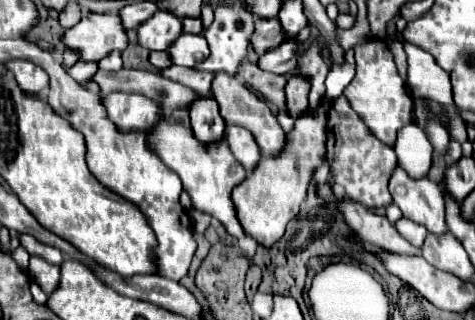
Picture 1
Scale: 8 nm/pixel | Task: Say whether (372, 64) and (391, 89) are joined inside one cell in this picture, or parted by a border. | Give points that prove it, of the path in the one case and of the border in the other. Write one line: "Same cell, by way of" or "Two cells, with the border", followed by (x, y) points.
Same cell, by way of (379, 83)

